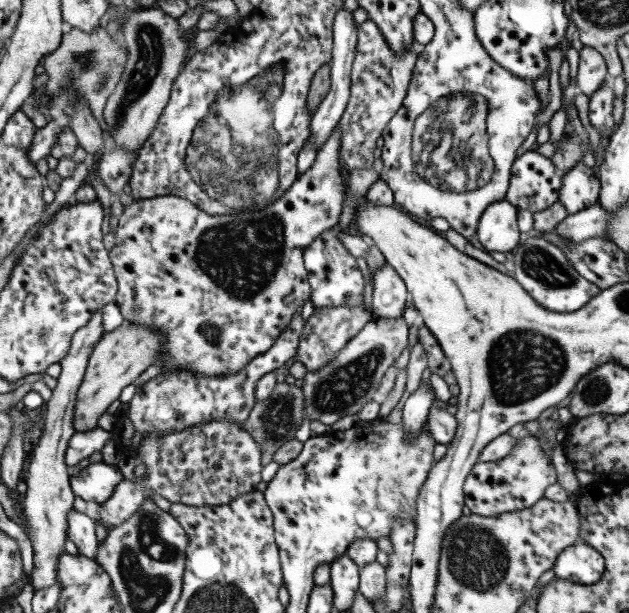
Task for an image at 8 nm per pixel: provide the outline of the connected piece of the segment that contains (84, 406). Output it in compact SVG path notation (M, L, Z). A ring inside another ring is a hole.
M124 321L121 326L111 332L104 332L100 342L96 343L88 360L87 369L78 387L78 398L74 405L74 419L72 428L75 432L94 431L98 428L98 418L114 400L118 400L120 392L136 384L138 377L148 366L154 364L160 357L160 347L164 345L164 338L160 330L150 326Z

